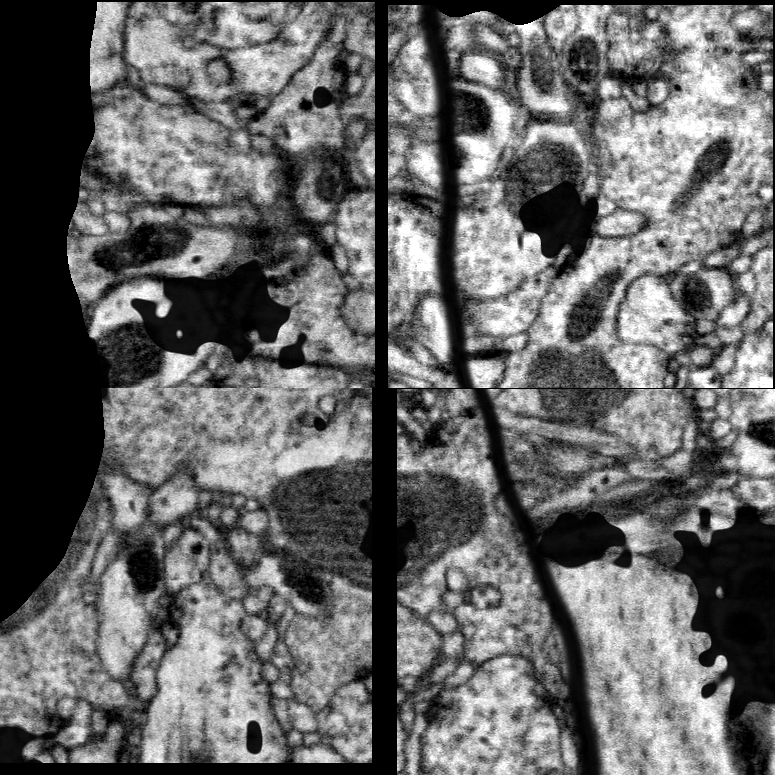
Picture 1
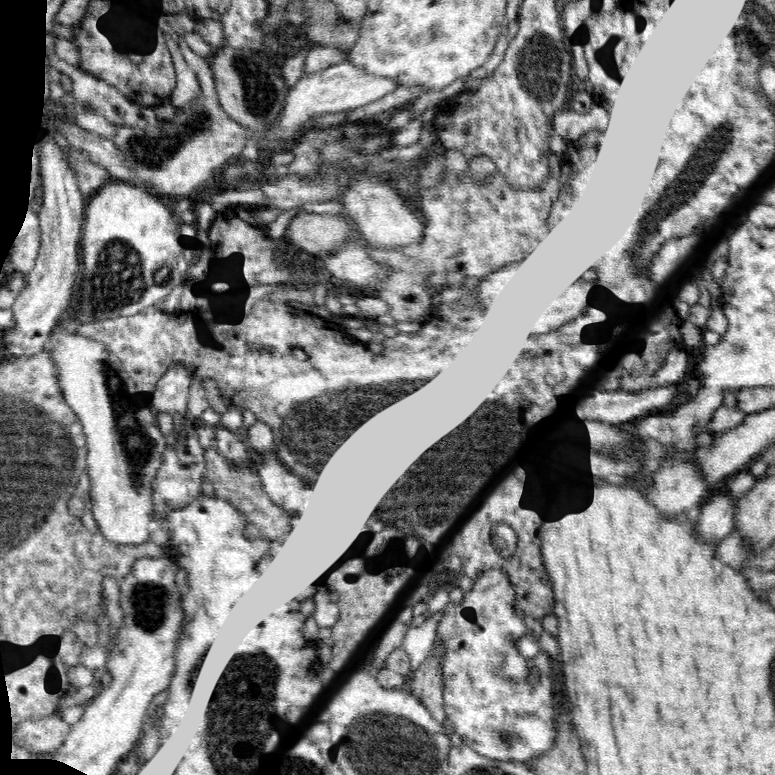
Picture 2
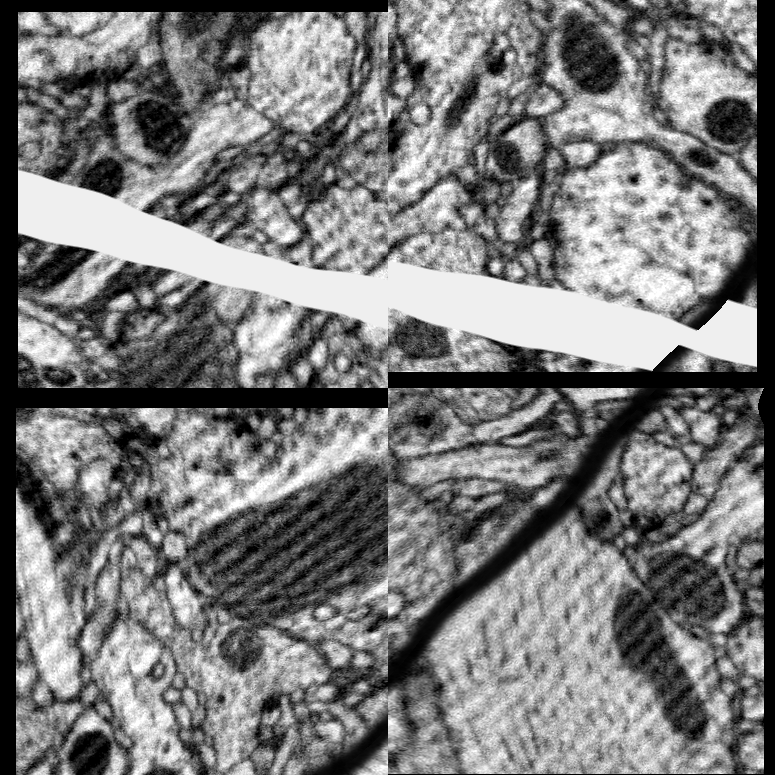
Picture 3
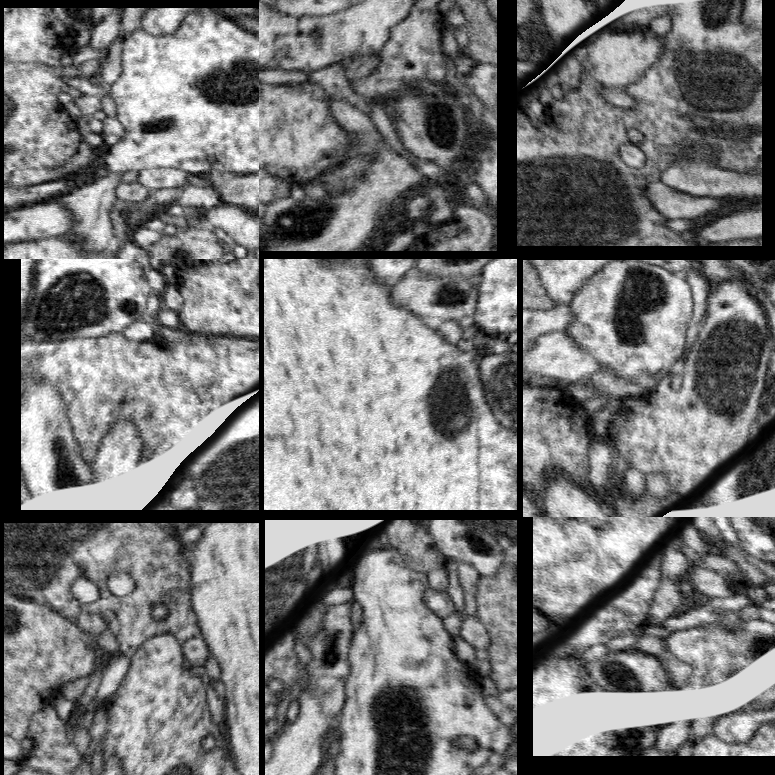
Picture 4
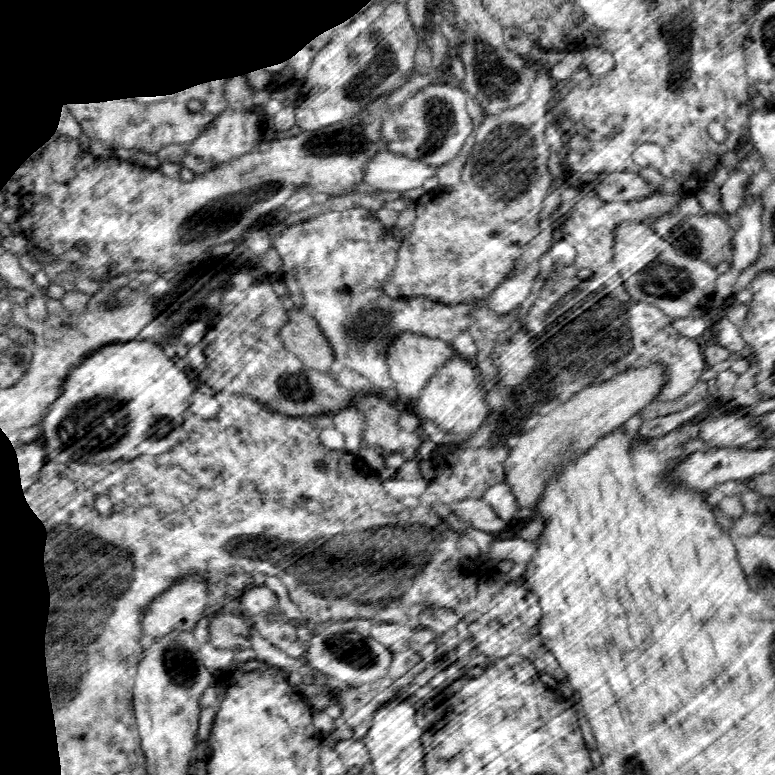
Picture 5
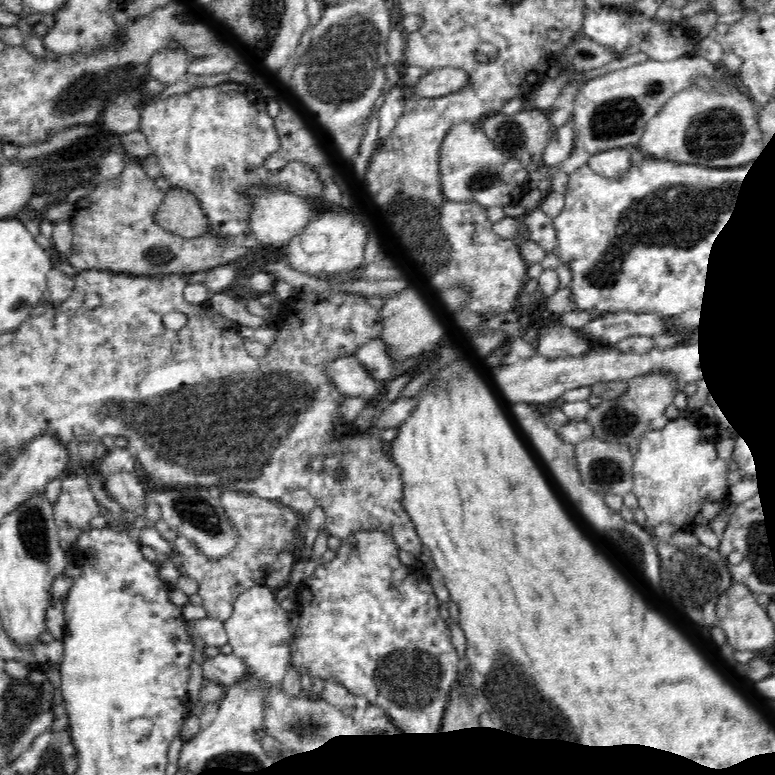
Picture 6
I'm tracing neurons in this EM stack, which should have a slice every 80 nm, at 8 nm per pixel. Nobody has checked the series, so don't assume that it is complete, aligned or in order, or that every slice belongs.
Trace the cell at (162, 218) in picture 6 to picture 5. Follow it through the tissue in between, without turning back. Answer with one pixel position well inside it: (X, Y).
(303, 336)

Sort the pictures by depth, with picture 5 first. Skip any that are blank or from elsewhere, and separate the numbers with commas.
5, 6, 1, 4, 2, 3

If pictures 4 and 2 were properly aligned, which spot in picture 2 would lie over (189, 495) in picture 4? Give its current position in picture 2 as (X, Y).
(262, 445)

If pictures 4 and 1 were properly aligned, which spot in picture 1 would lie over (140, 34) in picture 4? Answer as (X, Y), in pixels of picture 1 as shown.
(757, 334)

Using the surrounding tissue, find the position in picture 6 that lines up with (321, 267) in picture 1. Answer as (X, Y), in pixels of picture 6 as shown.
(136, 178)

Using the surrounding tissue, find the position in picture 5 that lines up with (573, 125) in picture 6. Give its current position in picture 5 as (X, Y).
(753, 233)

